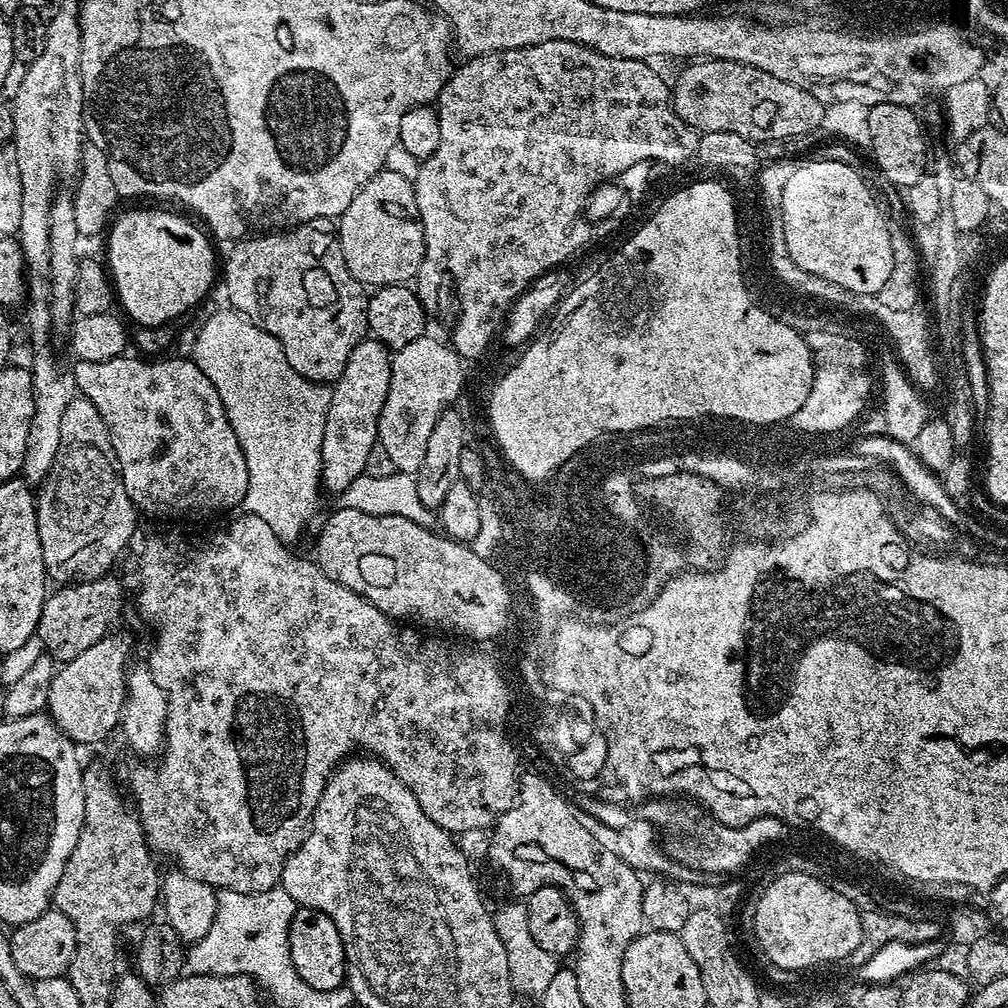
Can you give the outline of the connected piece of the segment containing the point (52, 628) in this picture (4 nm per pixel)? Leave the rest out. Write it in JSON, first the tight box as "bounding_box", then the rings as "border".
{"bounding_box":[36,574,124,662],"border":[[[109,574],[101,576],[98,580],[90,580],[87,582],[73,582],[49,591],[44,598],[42,606],[42,618],[38,618],[38,626],[36,627],[36,635],[40,637],[45,653],[51,656],[53,661],[63,662],[65,660],[73,660],[78,658],[78,654],[82,654],[82,650],[94,646],[94,642],[98,642],[103,636],[109,635],[112,623],[120,616],[120,611],[124,608],[124,588],[115,580],[115,575]]]}

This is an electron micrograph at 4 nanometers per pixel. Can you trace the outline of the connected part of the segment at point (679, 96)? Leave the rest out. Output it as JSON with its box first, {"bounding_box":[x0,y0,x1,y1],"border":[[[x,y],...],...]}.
{"bounding_box":[671,58,793,140],"border":[[[707,58],[697,59],[680,77],[671,89],[672,107],[682,118],[682,122],[695,128],[697,132],[713,132],[714,130],[730,130],[735,127],[738,134],[753,140],[754,137],[762,133],[762,114],[766,106],[783,106],[789,103],[789,96],[793,93],[793,84],[786,80],[783,84],[760,85],[760,80],[768,80],[770,74],[766,74],[760,68],[755,68],[749,64],[739,64],[729,60],[709,60]]]}

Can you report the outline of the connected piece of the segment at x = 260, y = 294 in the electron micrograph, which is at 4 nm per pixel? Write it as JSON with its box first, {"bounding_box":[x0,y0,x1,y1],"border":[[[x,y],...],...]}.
{"bounding_box":[222,219,368,385],"border":[[[331,219],[311,220],[287,230],[253,234],[233,243],[228,261],[222,264],[222,280],[233,309],[242,313],[254,326],[266,330],[284,348],[286,362],[302,378],[313,384],[327,385],[342,374],[350,358],[350,350],[365,339],[368,332],[368,296],[365,285],[350,274],[346,258],[342,258],[339,235],[333,231]]]}

